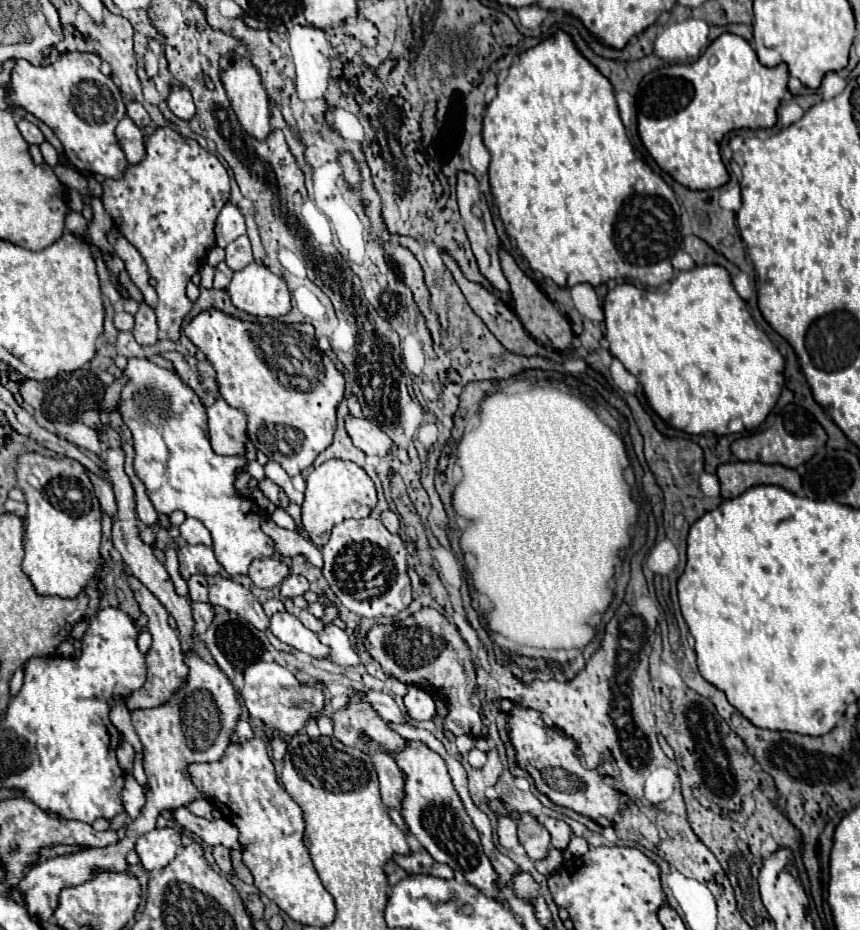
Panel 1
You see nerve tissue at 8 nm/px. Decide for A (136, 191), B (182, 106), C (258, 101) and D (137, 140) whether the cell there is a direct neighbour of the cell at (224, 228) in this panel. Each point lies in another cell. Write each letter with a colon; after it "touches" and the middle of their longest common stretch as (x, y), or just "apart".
A: touches (215, 222)
B: apart
C: apart
D: apart

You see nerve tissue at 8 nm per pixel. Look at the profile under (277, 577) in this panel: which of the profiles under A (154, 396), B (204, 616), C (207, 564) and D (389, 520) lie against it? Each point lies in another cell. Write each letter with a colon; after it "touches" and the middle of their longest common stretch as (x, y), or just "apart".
A: touches (254, 560)
B: apart
C: apart
D: apart

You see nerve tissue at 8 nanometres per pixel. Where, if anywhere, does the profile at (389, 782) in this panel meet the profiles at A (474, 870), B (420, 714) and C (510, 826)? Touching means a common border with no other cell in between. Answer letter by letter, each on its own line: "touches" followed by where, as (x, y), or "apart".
A: touches (404, 781)
B: apart
C: apart

